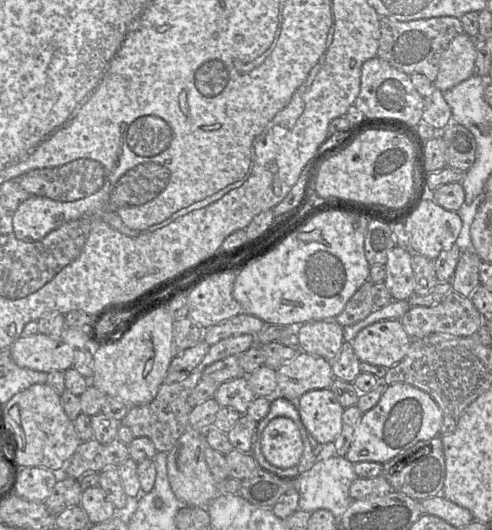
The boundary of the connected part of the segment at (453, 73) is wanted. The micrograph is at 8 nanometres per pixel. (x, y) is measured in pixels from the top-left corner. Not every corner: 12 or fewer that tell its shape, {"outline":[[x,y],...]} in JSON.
{"outline":[[476,39],[448,45],[434,86],[447,91],[475,74]]}

